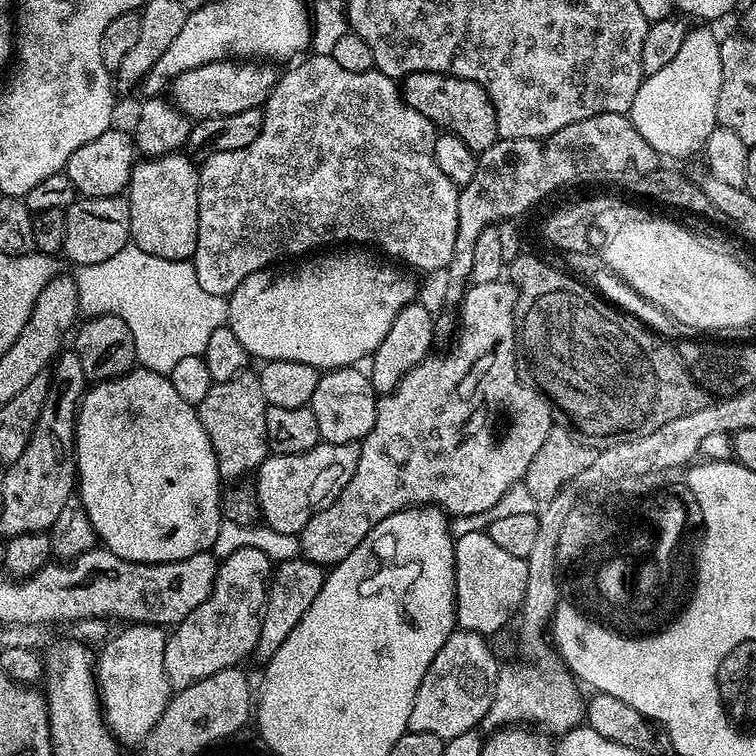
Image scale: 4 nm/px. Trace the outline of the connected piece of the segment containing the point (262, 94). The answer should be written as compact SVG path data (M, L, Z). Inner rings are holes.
M232 58L215 60L185 72L175 73L170 80L170 99L193 122L226 114L242 114L242 110L267 105L268 96L278 79L278 72L272 68L275 67L268 62L237 62Z

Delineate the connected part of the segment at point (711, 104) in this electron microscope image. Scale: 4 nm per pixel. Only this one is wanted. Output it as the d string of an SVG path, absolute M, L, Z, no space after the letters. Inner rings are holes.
M696 26L693 30L685 31L682 47L678 54L674 54L671 62L666 62L658 74L650 74L641 80L638 86L638 94L634 94L634 102L630 119L632 125L654 146L657 157L664 156L692 156L703 153L710 134L718 126L716 115L718 114L718 90L722 90L722 58L720 57L720 40L711 32L711 27Z

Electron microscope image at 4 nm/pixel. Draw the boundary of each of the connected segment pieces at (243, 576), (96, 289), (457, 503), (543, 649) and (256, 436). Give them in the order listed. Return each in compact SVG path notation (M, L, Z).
M236 548L216 569L216 581L202 606L190 610L181 624L167 633L164 642L164 670L170 674L170 684L179 690L218 674L218 670L243 665L247 656L256 651L260 637L260 621L264 615L264 603L268 601L268 589L274 575L274 560L260 548Z
M129 246L106 262L85 264L75 271L81 309L89 317L122 318L136 339L137 361L151 372L168 374L182 358L203 357L210 334L227 325L227 299L206 294L198 286L198 274L189 261L154 258L146 250Z
M501 278L481 284L473 283L465 291L464 298L458 305L458 311L460 311L460 316L458 312L458 336L460 332L460 341L457 342L456 348L450 349L445 356L429 355L427 360L410 369L406 378L402 378L402 382L398 382L398 386L393 392L383 393L377 399L374 426L370 430L370 434L366 434L363 440L359 441L358 470L354 470L354 478L350 478L350 482L346 482L346 490L342 490L342 494L338 494L338 498L334 498L334 502L330 502L330 506L315 512L310 518L310 522L306 522L306 526L298 533L300 548L304 551L301 552L303 559L321 566L334 566L338 562L342 562L342 558L346 558L346 554L350 554L350 550L358 547L370 534L370 530L374 530L374 526L378 526L378 522L390 518L394 513L402 511L404 508L431 506L440 508L441 511L452 518L482 514L483 511L490 510L512 486L523 481L530 462L534 462L534 454L538 454L542 442L546 442L546 434L550 434L550 430L554 426L554 420L552 420L554 408L541 393L532 387L531 383L522 379L516 350L516 323L512 313L515 308L516 290L507 279Z
M567 491L560 492L552 500L543 505L538 519L538 538L534 538L534 550L530 550L527 561L529 578L526 583L524 603L518 611L521 632L520 640L526 651L532 655L536 668L524 664L521 668L501 667L500 676L496 680L496 689L490 710L485 714L482 728L491 734L497 728L509 726L539 726L552 734L563 734L572 728L579 728L586 720L586 696L572 671L556 654L546 633L549 631L552 615L556 613L559 602L560 584L556 580L559 550L559 532L563 520L570 511L571 497Z
M245 370L230 382L213 384L206 398L198 405L202 430L210 438L221 477L236 482L255 473L260 463L268 459L270 449L266 434L266 410L269 405L262 398L260 377L255 371Z

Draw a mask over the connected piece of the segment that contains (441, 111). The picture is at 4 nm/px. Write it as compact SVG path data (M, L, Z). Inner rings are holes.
M415 72L403 77L402 95L409 108L418 110L431 120L437 129L454 134L466 142L477 154L486 151L498 138L496 135L496 111L482 86L466 78L447 76L445 72Z

